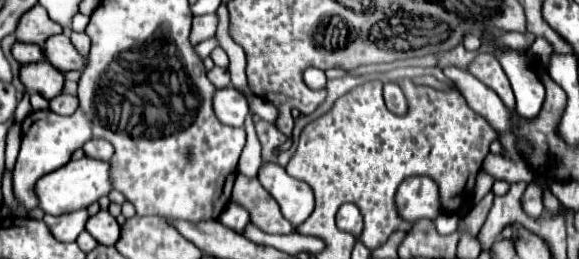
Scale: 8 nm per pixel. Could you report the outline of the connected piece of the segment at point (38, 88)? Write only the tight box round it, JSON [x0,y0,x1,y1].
[19,61,63,99]

